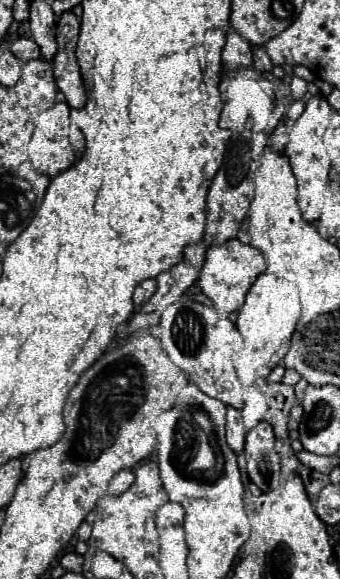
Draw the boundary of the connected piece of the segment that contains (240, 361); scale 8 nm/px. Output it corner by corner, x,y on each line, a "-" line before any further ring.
262,273
246,293
246,301
238,311
236,327
242,335
240,347
234,351
236,375
242,385
252,385
260,377
268,377
270,371
284,359
290,349
292,333
300,321
302,305
296,287
282,287
282,279
272,273

